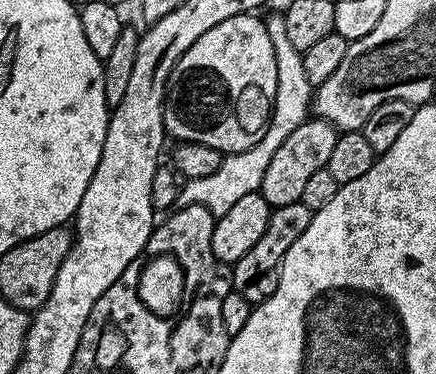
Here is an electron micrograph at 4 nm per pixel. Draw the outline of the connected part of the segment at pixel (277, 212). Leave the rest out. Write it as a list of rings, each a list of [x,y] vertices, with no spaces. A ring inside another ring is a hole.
[[[301,202],[273,208],[268,217],[268,229],[264,229],[260,241],[256,241],[256,245],[252,245],[252,249],[248,249],[248,253],[244,253],[240,261],[233,263],[232,290],[240,293],[240,297],[244,297],[244,301],[248,301],[251,305],[268,301],[268,297],[276,293],[276,285],[280,285],[282,262],[288,249],[292,249],[292,244],[300,237],[300,233],[308,229],[313,216],[314,212]]]

